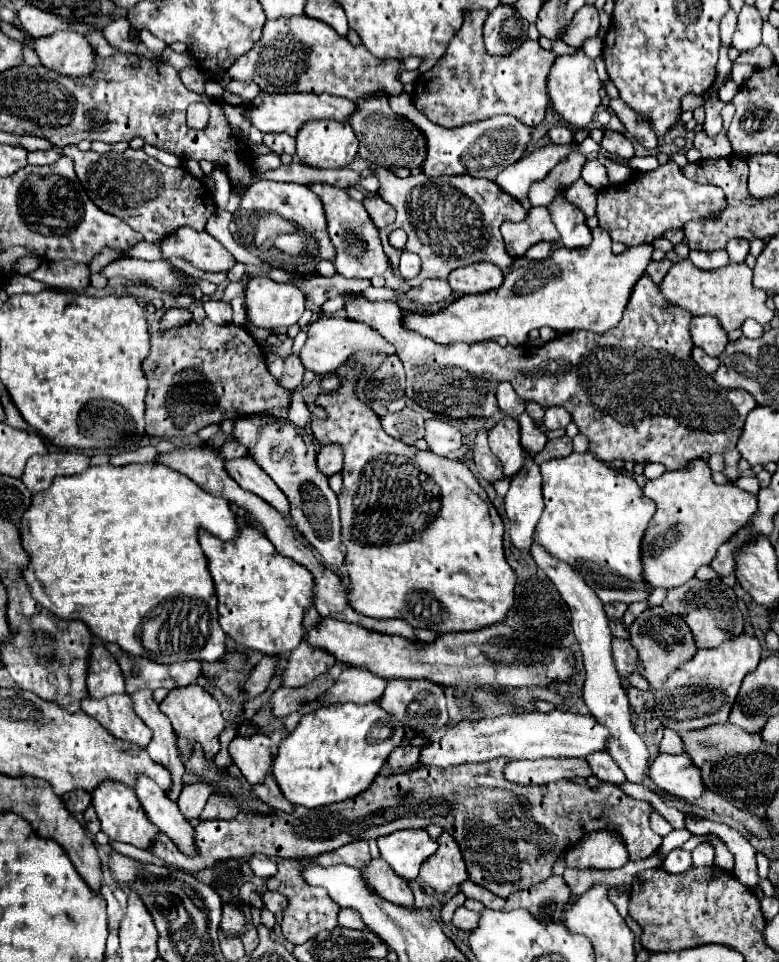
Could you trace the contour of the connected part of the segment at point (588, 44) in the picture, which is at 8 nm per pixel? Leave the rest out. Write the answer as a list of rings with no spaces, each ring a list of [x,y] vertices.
[[[595,36],[595,38],[591,38],[591,40],[585,40],[585,44],[583,44],[581,48],[583,48],[585,54],[589,54],[591,58],[597,58],[597,56],[601,54],[601,50],[603,50],[603,42],[601,42],[599,36]]]

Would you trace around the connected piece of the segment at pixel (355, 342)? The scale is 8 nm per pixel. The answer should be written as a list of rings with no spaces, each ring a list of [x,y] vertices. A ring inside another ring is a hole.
[[[323,316],[323,318],[319,318],[307,326],[307,342],[301,348],[299,358],[307,370],[311,370],[315,374],[331,376],[341,364],[345,364],[347,360],[355,358],[361,352],[393,354],[395,348],[385,338],[377,336],[377,332],[373,328],[369,328],[367,324],[347,320],[347,318],[339,318],[339,316]]]

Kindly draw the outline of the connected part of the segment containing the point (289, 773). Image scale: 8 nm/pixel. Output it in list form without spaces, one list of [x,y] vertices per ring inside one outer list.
[[[377,702],[323,706],[301,718],[293,734],[281,744],[273,762],[273,776],[283,796],[307,808],[353,798],[369,788],[389,754],[405,740],[405,728]]]

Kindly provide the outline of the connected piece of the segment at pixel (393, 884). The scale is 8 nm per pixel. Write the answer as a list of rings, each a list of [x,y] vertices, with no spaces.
[[[373,858],[363,866],[363,878],[367,880],[367,884],[381,892],[383,898],[387,898],[393,904],[401,904],[401,906],[413,906],[413,892],[407,886],[407,882],[403,878],[399,878],[393,868],[389,868],[389,864],[385,864],[385,860],[381,858]]]

